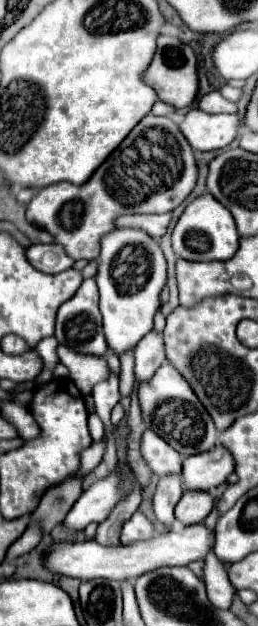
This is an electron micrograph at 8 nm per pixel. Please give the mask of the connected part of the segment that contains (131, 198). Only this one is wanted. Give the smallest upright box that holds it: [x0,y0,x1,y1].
[26,114,198,260]

